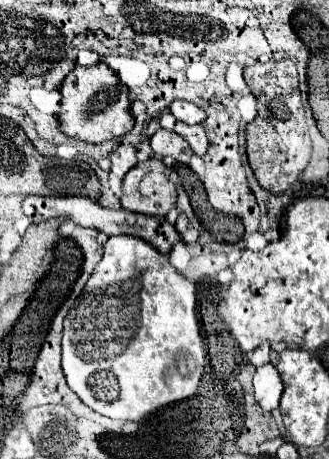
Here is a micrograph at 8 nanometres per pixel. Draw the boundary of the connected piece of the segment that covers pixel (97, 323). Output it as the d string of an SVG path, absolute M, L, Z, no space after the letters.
M120 235L120 237L110 237L104 245L104 255L102 261L94 267L84 291L80 293L80 297L74 301L72 309L68 311L66 319L64 319L64 337L62 337L62 369L64 369L64 377L68 381L68 387L96 413L112 417L112 419L124 419L124 421L142 421L146 415L154 413L156 409L182 401L186 397L180 395L188 395L192 397L198 391L198 383L202 377L202 369L204 369L204 339L200 335L200 323L196 317L196 283L188 281L184 275L180 275L172 263L168 261L166 253L160 253L158 249L154 249L150 243L146 243L144 239L138 237L128 237L128 235Z

